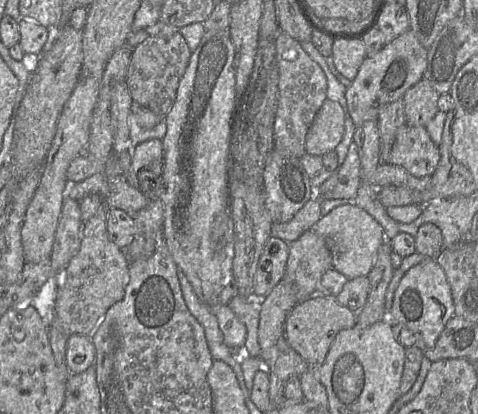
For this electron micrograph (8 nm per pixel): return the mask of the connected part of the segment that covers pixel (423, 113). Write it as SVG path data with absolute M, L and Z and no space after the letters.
M422 78L403 95L406 123L411 126L424 126L434 118L438 110L440 94L428 80Z

